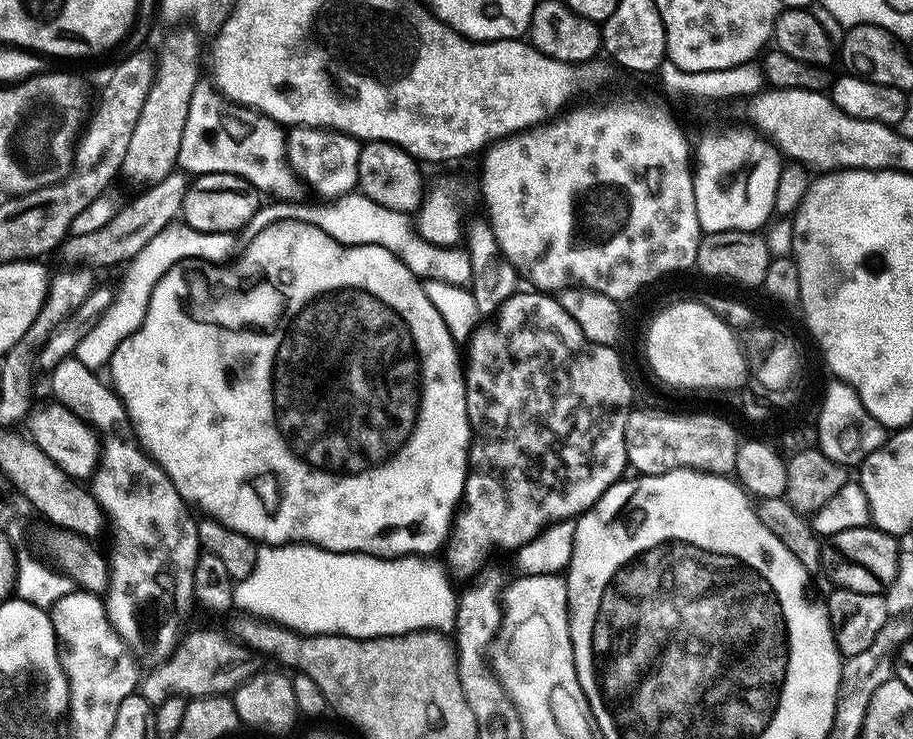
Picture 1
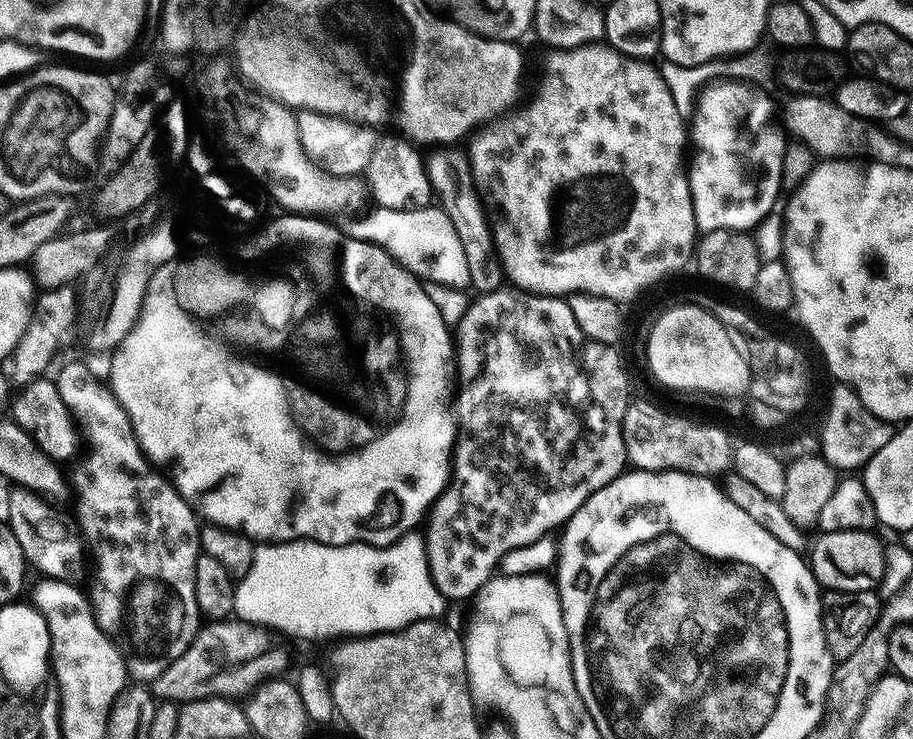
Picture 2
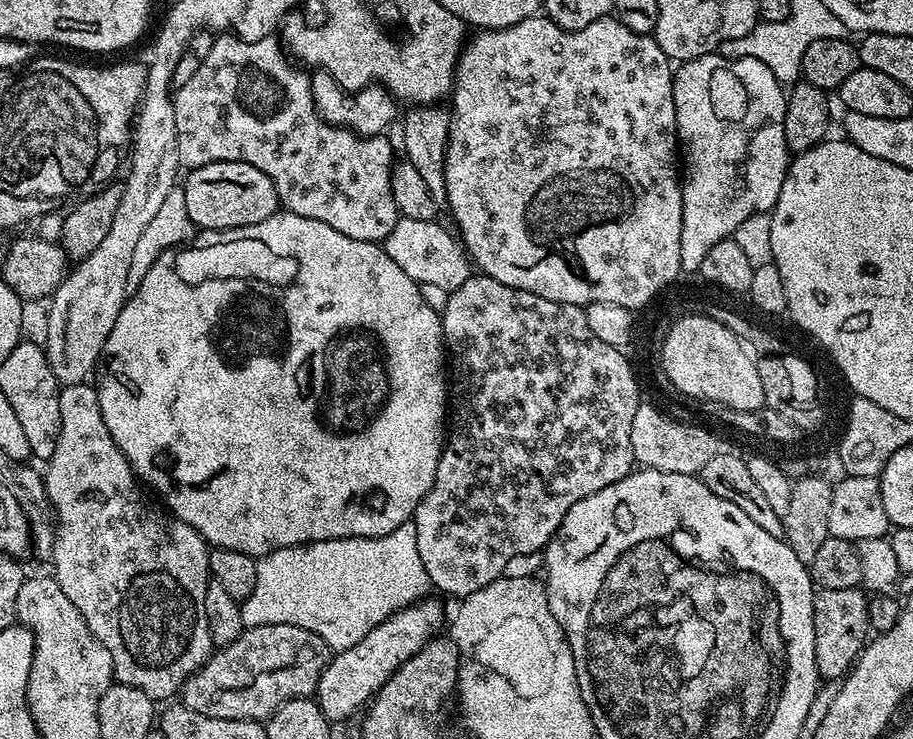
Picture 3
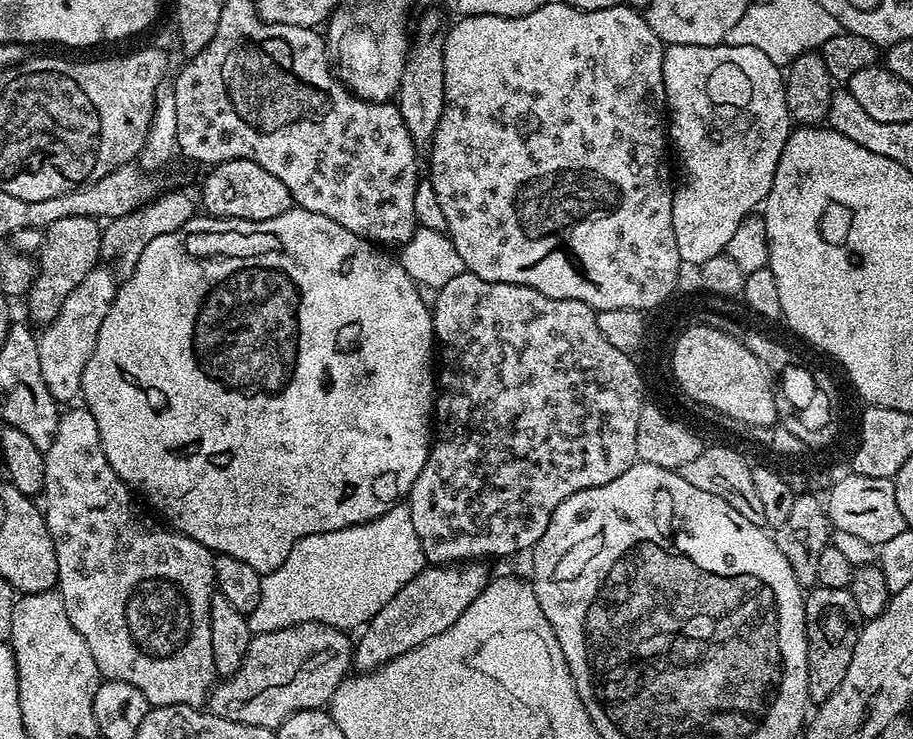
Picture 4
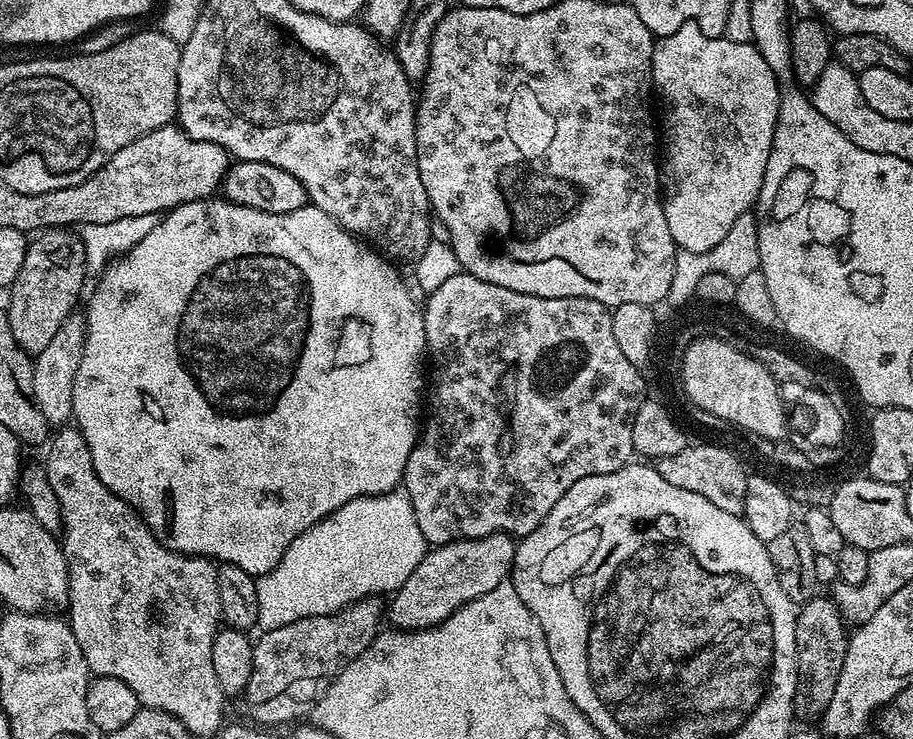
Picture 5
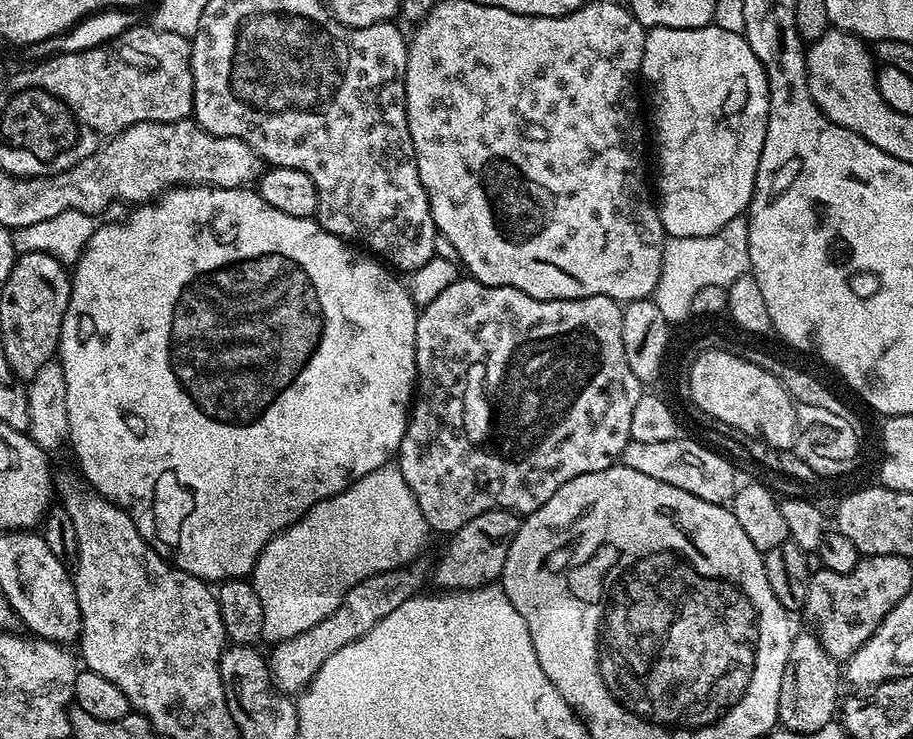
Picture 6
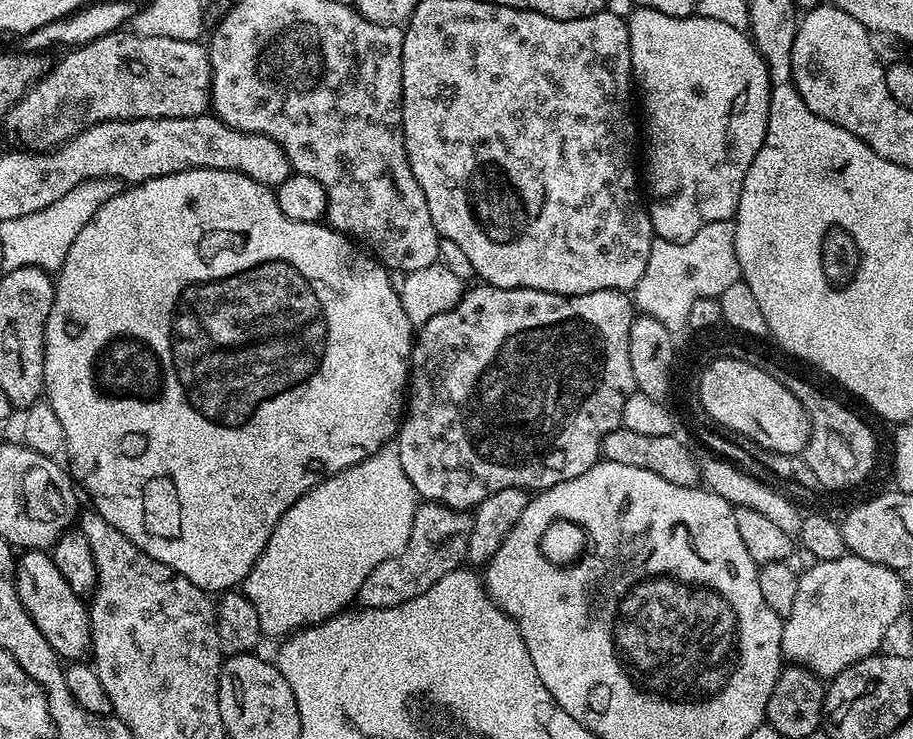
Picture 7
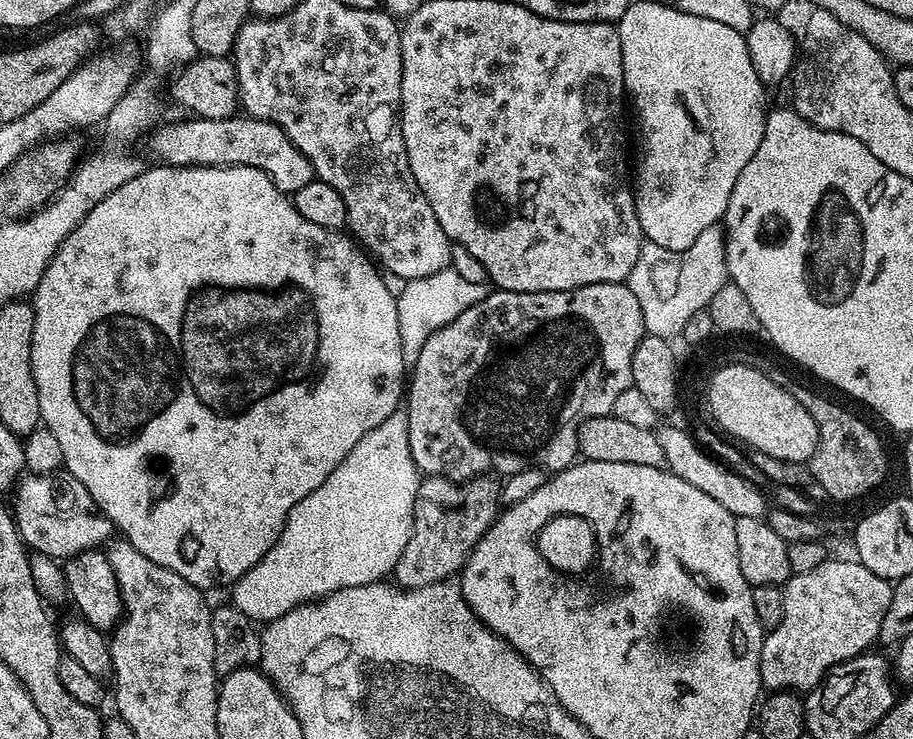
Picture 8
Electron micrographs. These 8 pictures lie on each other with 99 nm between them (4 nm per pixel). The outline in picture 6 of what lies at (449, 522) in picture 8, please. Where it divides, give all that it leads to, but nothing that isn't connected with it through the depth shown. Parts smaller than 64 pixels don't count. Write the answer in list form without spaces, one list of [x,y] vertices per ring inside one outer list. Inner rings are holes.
[[[405,566],[389,572],[379,572],[358,582],[358,586],[351,588],[346,598],[342,598],[338,610],[334,610],[330,618],[322,618],[318,626],[310,626],[310,630],[302,630],[302,634],[294,638],[279,641],[273,647],[276,649],[273,650],[272,656],[267,657],[268,672],[272,676],[272,683],[275,684],[277,692],[285,694],[303,692],[322,666],[322,662],[330,658],[334,650],[340,650],[342,646],[362,638],[378,622],[382,622],[382,618],[386,618],[390,610],[398,610],[402,602],[417,595],[423,589],[420,587],[424,584],[424,572],[416,567]]]

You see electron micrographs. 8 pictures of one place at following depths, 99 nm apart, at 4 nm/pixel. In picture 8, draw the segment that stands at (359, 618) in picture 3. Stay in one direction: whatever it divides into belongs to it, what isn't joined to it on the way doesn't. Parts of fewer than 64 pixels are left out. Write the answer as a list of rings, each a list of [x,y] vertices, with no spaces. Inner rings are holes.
[[[397,410],[382,422],[382,426],[374,426],[374,430],[338,462],[334,474],[330,474],[318,490],[306,494],[302,502],[294,505],[278,542],[274,542],[270,551],[231,585],[230,603],[252,621],[267,622],[282,618],[282,614],[300,604],[311,604],[343,588],[383,581],[387,577],[384,575],[395,569],[398,558],[402,558],[406,542],[410,542],[414,502],[421,479],[422,473],[410,454],[407,411]]]

